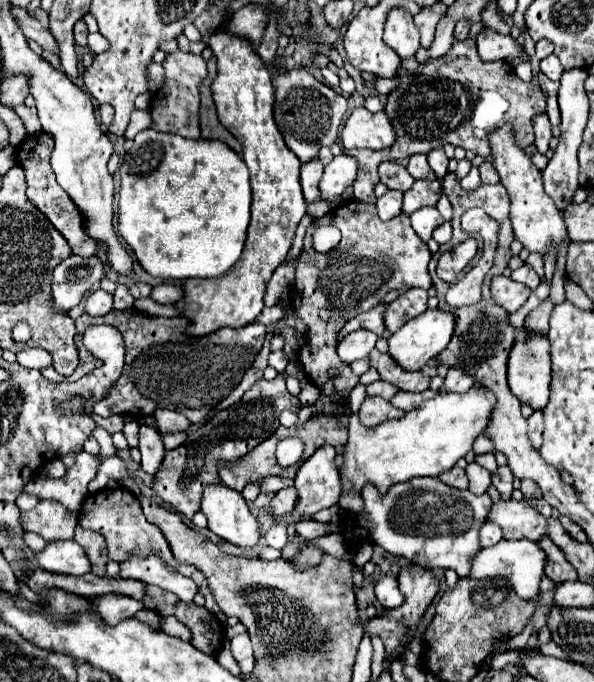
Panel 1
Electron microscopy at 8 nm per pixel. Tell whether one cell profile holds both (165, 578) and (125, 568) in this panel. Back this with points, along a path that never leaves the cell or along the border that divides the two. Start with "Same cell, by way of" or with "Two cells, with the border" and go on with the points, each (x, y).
Same cell, by way of (143, 572)

